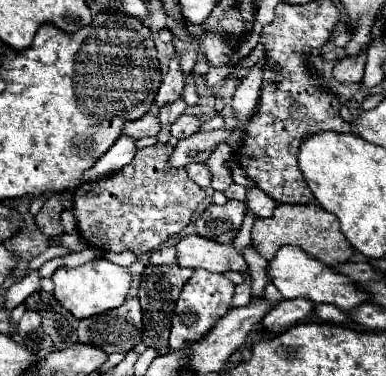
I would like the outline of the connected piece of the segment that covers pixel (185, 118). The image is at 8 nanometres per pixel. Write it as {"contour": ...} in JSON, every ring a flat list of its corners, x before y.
{"contour":[[180,115,176,119,176,123,170,125,170,133,176,137,176,139,186,139,190,135,194,135,196,131,200,131,202,127,202,121,194,115]]}

